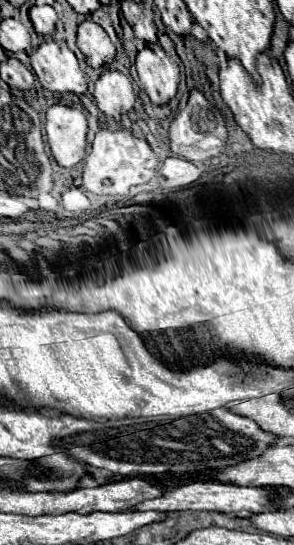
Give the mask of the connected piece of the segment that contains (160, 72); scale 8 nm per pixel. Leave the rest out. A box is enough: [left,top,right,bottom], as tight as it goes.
[137,43,179,105]

